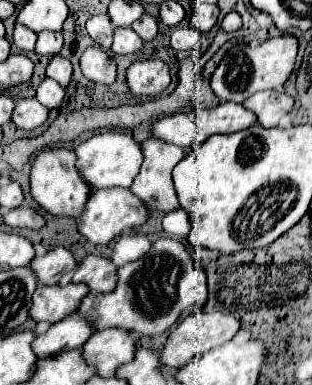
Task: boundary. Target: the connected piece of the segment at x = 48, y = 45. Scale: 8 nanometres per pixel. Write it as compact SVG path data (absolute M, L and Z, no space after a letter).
M41 31L35 51L39 55L57 55L61 51L61 47L63 47L61 31Z

